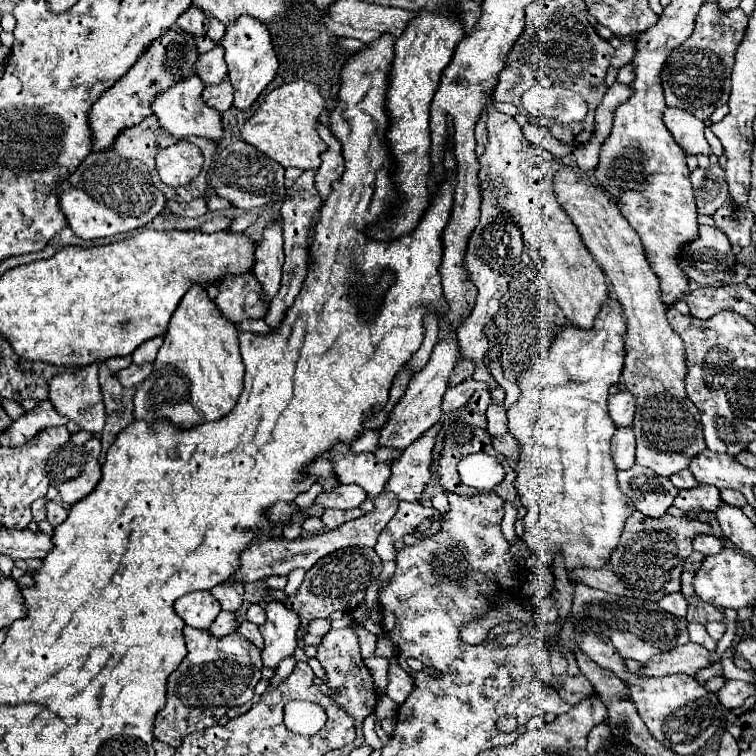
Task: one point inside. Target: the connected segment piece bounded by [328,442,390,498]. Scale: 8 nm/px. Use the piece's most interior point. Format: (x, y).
(363, 469)

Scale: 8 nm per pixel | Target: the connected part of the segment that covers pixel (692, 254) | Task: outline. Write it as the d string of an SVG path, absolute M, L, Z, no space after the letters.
M700 226L700 238L680 254L680 268L700 286L728 284L734 274L736 256L726 234L714 226Z

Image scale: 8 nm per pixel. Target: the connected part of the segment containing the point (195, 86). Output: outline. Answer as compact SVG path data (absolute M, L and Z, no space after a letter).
M196 74L182 78L180 82L172 84L170 88L166 88L164 92L160 92L154 100L152 100L152 112L158 118L158 124L168 130L172 136L176 138L184 138L184 136L202 136L202 138L210 138L210 140L218 140L222 136L222 124L220 124L220 114L216 114L216 110L212 110L210 106L204 104L202 100L202 90L204 84L200 82L200 78L196 78Z

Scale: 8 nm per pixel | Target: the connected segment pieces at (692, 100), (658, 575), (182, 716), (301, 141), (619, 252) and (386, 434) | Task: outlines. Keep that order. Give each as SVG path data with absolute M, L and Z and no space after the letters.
M704 2L696 26L690 38L672 50L662 68L662 86L666 106L682 108L700 120L708 120L710 114L728 102L730 74L734 66L734 54L748 28L748 16L742 8L722 12L718 2Z
M640 512L628 516L624 532L620 536L618 548L614 550L610 564L612 572L622 578L622 582L632 590L634 598L658 602L662 596L680 590L680 574L684 570L684 562L692 552L692 540L698 534L712 534L710 524L686 518L674 518L664 514L660 518L648 518Z
M184 626L188 654L170 674L166 686L166 706L156 714L154 738L170 746L180 746L184 734L214 726L230 708L252 700L254 686L262 678L260 650L242 634L232 632L216 638L210 632Z
M296 80L288 82L280 88L274 88L256 114L244 124L242 140L258 148L268 158L276 160L284 168L300 168L300 170L318 170L320 154L326 150L324 140L318 136L320 116L326 110L326 100L320 96L318 86L312 82Z
M562 166L562 170L556 174L554 190L556 190L556 198L558 198L560 206L572 218L584 246L594 256L596 264L604 270L610 292L614 294L614 298L620 300L626 322L628 322L626 364L624 364L624 372L622 372L622 382L636 400L636 414L634 414L634 424L632 424L632 430L636 434L636 464L650 468L658 476L672 476L680 470L688 468L690 460L706 448L706 442L704 442L704 434L702 434L700 414L684 390L686 352L684 352L684 344L678 338L678 334L668 326L666 306L660 302L658 278L652 274L648 260L644 260L644 248L640 246L640 238L638 238L636 230L632 230L628 220L624 220L624 216L620 214L618 206L600 188L594 188L592 184L580 180L580 176L576 174L574 168Z
M446 338L438 342L430 354L428 364L422 368L420 374L414 374L404 396L398 400L398 404L392 408L386 424L380 428L380 438L378 438L378 448L394 448L394 450L404 450L412 442L416 442L428 428L432 428L440 416L442 416L442 396L448 388L448 376L452 374L456 362L460 358L460 350L456 350L456 340Z

